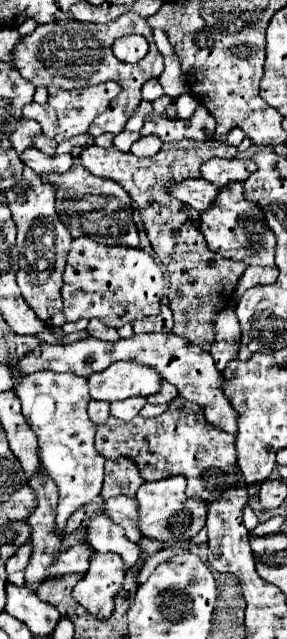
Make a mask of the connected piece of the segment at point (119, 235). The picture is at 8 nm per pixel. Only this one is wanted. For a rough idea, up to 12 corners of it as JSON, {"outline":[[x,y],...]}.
{"outline":[[73,168],[45,174],[73,238],[139,248],[129,194]]}

